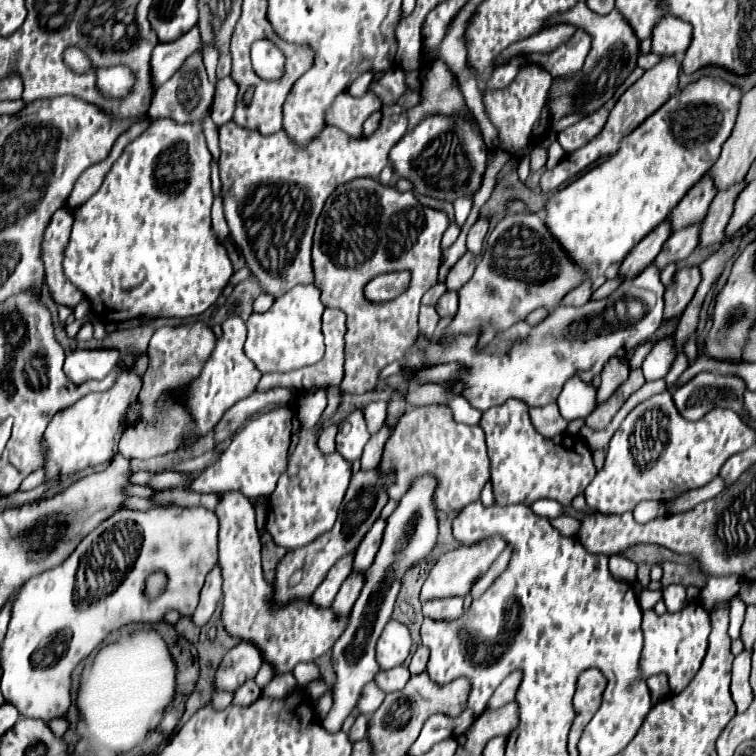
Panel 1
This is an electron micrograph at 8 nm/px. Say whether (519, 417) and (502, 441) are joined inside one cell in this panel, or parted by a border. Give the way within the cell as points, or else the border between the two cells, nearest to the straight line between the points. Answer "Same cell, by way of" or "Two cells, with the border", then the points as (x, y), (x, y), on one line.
Same cell, by way of (510, 428)

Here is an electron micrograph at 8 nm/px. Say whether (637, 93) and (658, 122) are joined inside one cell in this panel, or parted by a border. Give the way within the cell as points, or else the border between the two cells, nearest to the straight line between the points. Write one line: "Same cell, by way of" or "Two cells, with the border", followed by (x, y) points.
Two cells, with the border (614, 154), (619, 150), (619, 145), (629, 133), (632, 133), (647, 117), (658, 111), (659, 107), (662, 107), (673, 95), (680, 91)

